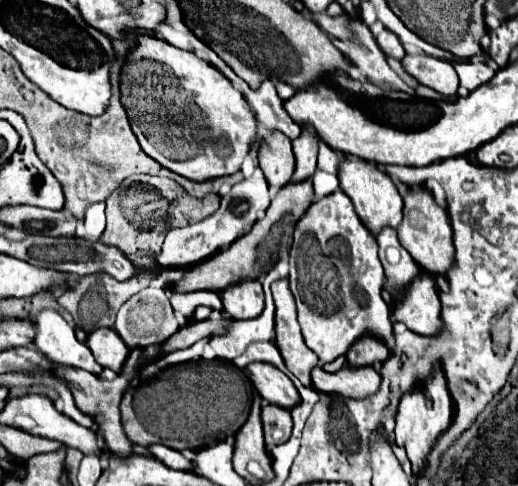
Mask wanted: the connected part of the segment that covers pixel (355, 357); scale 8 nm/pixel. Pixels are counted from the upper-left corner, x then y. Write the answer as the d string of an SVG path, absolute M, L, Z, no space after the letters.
M365 336L361 338L355 346L351 346L349 354L347 354L347 366L349 368L363 368L363 366L373 366L375 362L387 360L389 350L385 348L383 342Z

